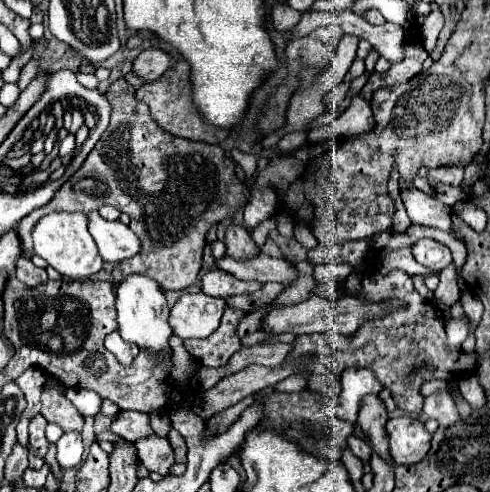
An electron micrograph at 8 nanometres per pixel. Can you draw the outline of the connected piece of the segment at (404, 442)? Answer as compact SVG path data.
M402 415L388 419L388 451L394 465L414 465L420 463L430 449L430 433L424 429L424 423L418 417Z

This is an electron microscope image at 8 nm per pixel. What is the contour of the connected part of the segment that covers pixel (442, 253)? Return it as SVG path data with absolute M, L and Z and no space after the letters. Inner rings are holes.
M434 239L416 241L412 245L412 253L420 265L426 265L430 269L444 269L452 263L450 249L438 241L434 241Z

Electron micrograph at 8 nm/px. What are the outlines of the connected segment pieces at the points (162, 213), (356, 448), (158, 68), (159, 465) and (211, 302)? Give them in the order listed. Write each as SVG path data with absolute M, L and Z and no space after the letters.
M126 79L114 81L106 95L112 101L112 119L108 131L104 131L84 161L84 167L80 167L80 171L76 171L76 175L72 175L72 179L68 179L68 183L56 191L54 199L46 203L46 207L32 211L28 219L22 219L16 225L22 257L34 257L30 231L46 213L90 213L92 205L108 203L130 215L130 227L142 239L142 251L136 257L118 263L118 267L112 271L114 281L118 283L124 275L140 273L156 279L166 291L184 289L194 283L200 271L208 229L212 223L232 215L232 211L222 211L224 203L218 207L216 201L216 195L222 199L224 193L232 193L224 191L222 187L216 191L218 173L232 173L228 169L218 171L216 157L218 153L224 153L224 149L220 145L190 141L164 131L152 119L148 105L136 99L136 89Z
M354 435L350 437L350 449L352 449L352 453L354 453L356 457L360 457L362 463L368 463L368 461L370 461L372 449L370 449L366 443L360 443L358 439L354 439Z
M150 47L150 49L144 49L136 61L134 61L134 73L138 77L144 77L146 81L156 81L160 79L160 75L170 67L170 55L164 51L164 49L158 49L158 47Z
M152 435L142 441L136 441L138 449L138 459L148 471L156 471L160 475L168 475L170 467L176 463L174 461L174 451L168 443L168 439Z
M188 293L178 299L172 307L168 323L180 339L208 337L212 335L222 319L226 301L208 297L204 293Z

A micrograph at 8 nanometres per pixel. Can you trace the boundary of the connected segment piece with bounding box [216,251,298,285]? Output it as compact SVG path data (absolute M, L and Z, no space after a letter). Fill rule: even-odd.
M262 251L250 259L234 259L224 255L220 261L216 261L216 267L244 281L278 281L282 285L290 285L298 273L296 267L290 267L284 259L270 257Z

